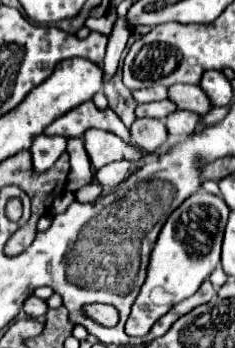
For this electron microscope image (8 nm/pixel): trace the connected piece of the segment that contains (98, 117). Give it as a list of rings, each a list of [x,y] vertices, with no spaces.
[[[87,100],[85,104],[69,110],[67,114],[59,116],[57,120],[53,120],[43,130],[43,134],[47,134],[47,136],[55,136],[55,134],[57,136],[77,136],[79,138],[81,132],[85,132],[85,128],[101,128],[101,130],[115,132],[127,144],[131,144],[129,130],[121,122],[121,118],[111,108],[99,110],[93,100]]]

